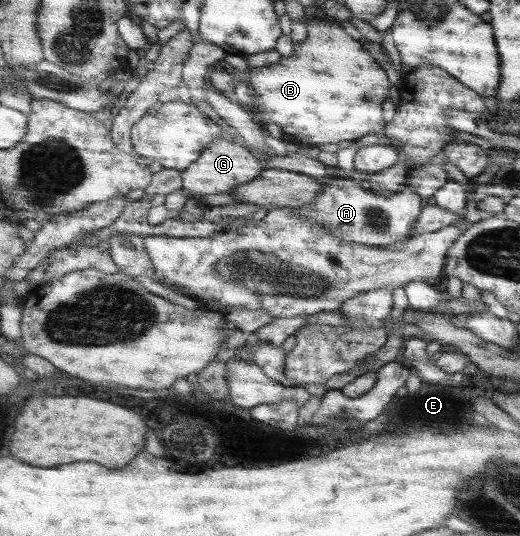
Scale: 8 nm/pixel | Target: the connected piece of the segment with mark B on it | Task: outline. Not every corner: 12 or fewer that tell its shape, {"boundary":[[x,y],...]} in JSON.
{"boundary":[[332,19],[249,68],[253,111],[306,146],[382,129],[388,81]]}

